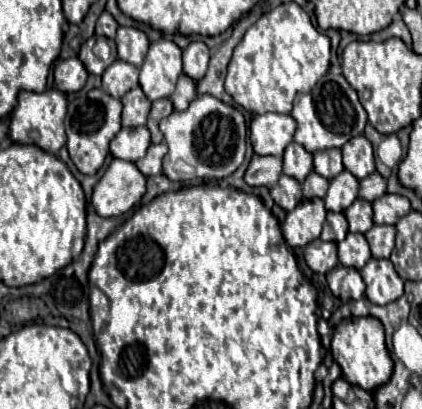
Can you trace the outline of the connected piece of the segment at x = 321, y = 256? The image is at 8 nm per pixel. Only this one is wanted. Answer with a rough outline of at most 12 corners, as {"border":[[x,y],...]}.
{"border":[[313,240],[305,246],[305,262],[327,274],[339,264],[335,242]]}

